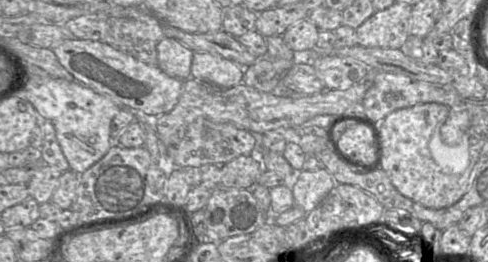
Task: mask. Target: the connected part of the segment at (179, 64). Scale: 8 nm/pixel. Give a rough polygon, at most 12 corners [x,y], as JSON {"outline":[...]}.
{"outline":[[164,37],[157,66],[170,77],[191,76],[193,55],[181,42]]}

